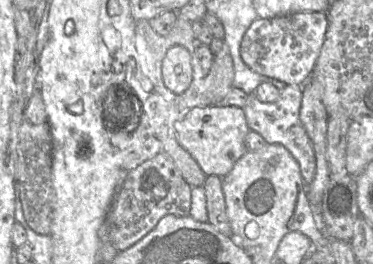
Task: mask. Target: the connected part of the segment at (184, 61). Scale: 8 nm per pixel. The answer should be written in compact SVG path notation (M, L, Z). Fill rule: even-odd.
M182 46L170 48L162 62L162 79L165 86L175 94L185 92L193 78L190 54Z

